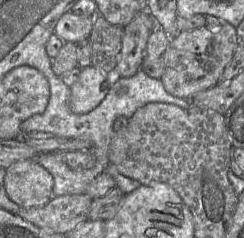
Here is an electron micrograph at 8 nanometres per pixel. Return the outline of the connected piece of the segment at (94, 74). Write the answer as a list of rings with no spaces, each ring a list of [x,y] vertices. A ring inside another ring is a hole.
[[[92,65],[81,69],[77,80],[70,86],[70,110],[75,114],[92,111],[106,97],[109,88],[108,74]]]

